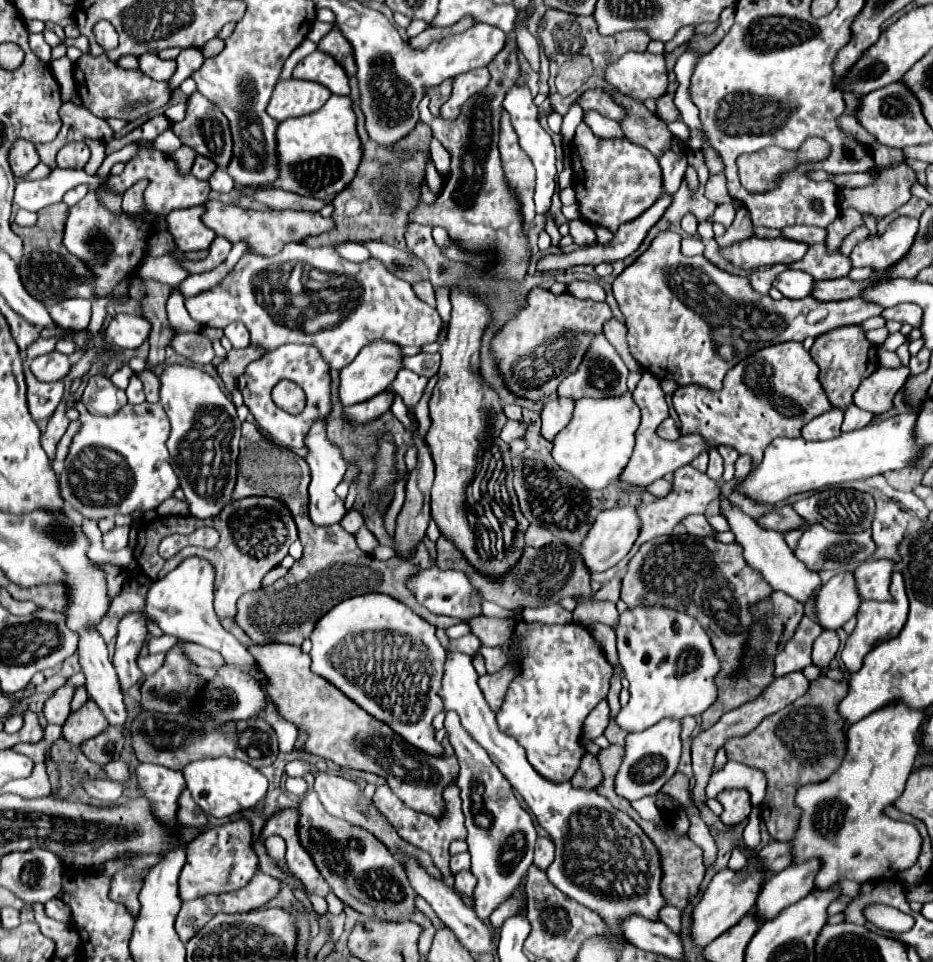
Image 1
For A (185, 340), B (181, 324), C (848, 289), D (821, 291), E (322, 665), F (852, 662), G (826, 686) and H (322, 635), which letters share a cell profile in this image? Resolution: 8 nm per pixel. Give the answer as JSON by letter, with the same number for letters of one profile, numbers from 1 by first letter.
{"A":1,"B":2,"C":3,"D":3,"E":4,"F":5,"G":6,"H":4}

